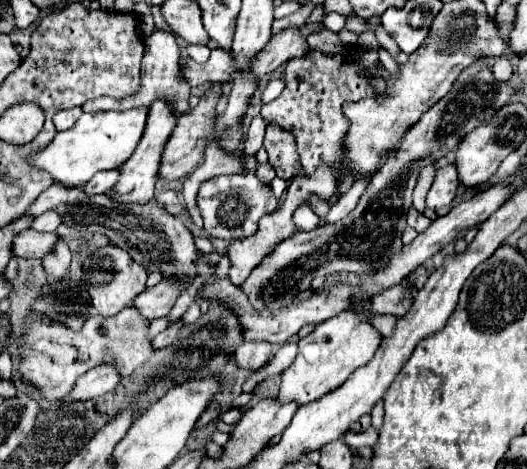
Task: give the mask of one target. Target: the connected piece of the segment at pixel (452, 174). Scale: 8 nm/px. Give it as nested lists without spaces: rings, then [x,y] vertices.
[[[453,164],[441,166],[435,172],[435,180],[431,190],[427,192],[427,206],[433,210],[443,210],[447,206],[451,206],[451,202],[457,196],[457,188],[459,188],[459,176]]]

